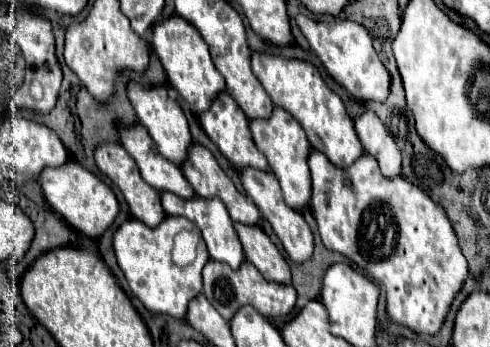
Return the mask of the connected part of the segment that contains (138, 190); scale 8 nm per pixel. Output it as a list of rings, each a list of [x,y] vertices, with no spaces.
[[[112,143],[112,145],[98,145],[96,151],[94,151],[94,159],[96,159],[96,165],[98,169],[122,191],[132,215],[136,219],[140,219],[142,223],[146,223],[148,227],[156,227],[162,219],[164,219],[164,211],[162,211],[162,205],[160,205],[160,195],[156,189],[152,189],[150,185],[144,183],[144,179],[140,177],[140,171],[134,163],[134,159],[126,153],[126,149],[120,145],[120,143]]]

